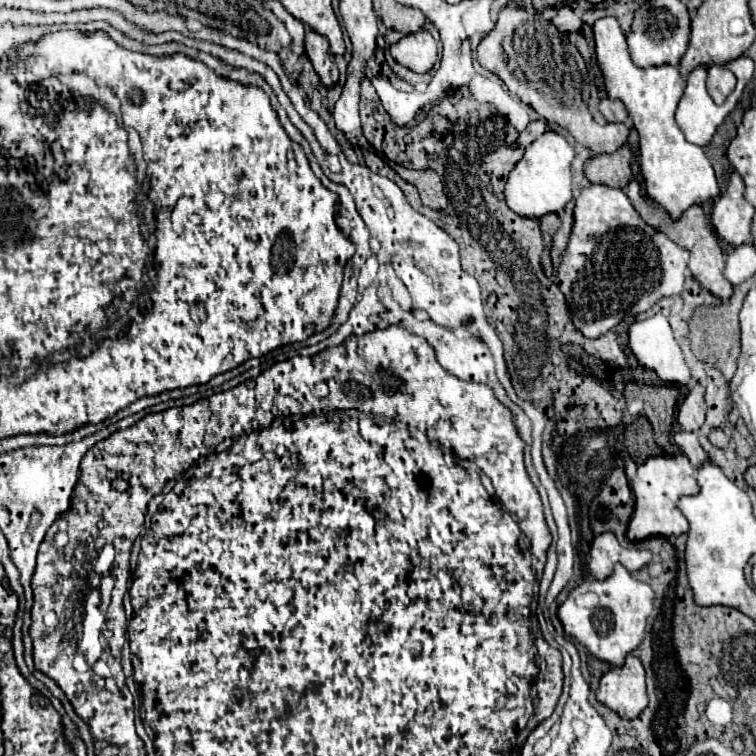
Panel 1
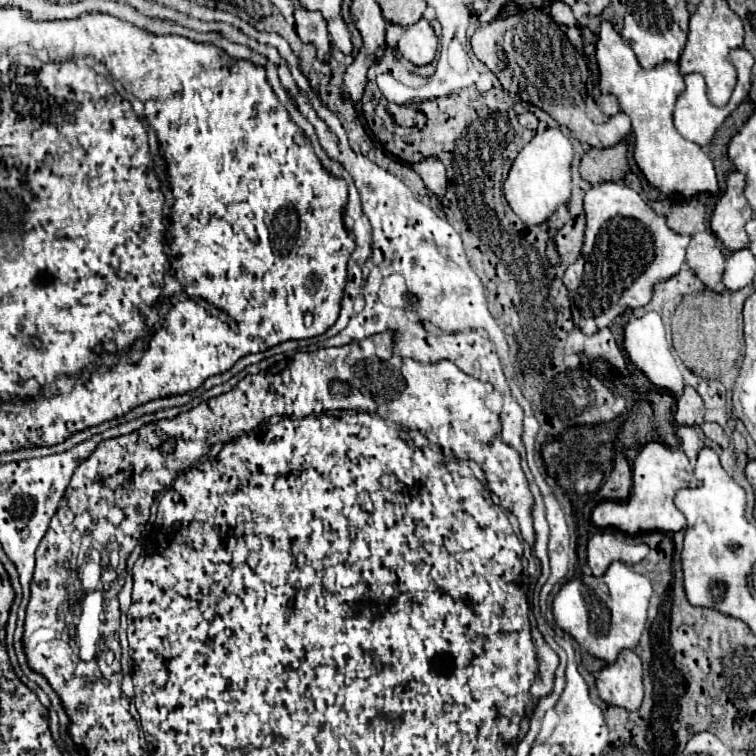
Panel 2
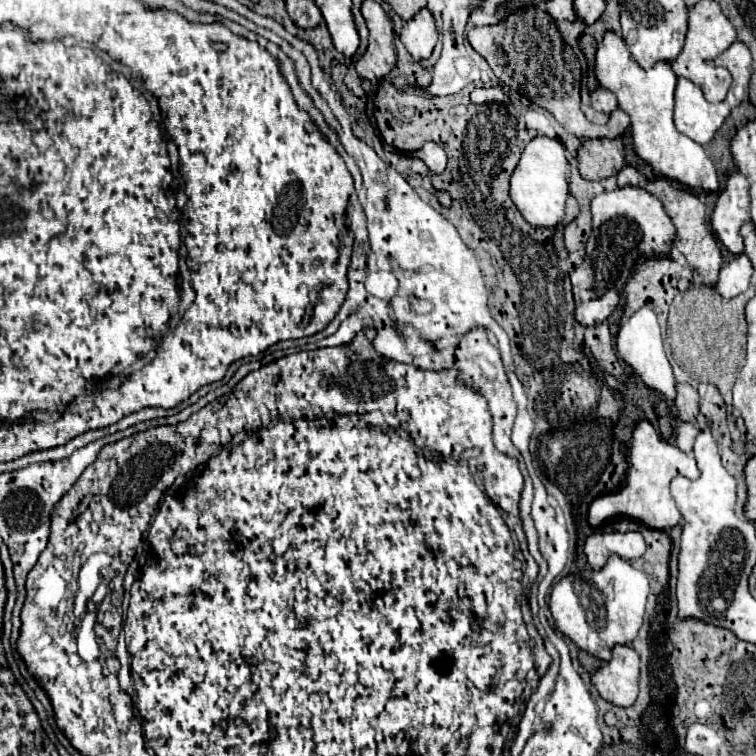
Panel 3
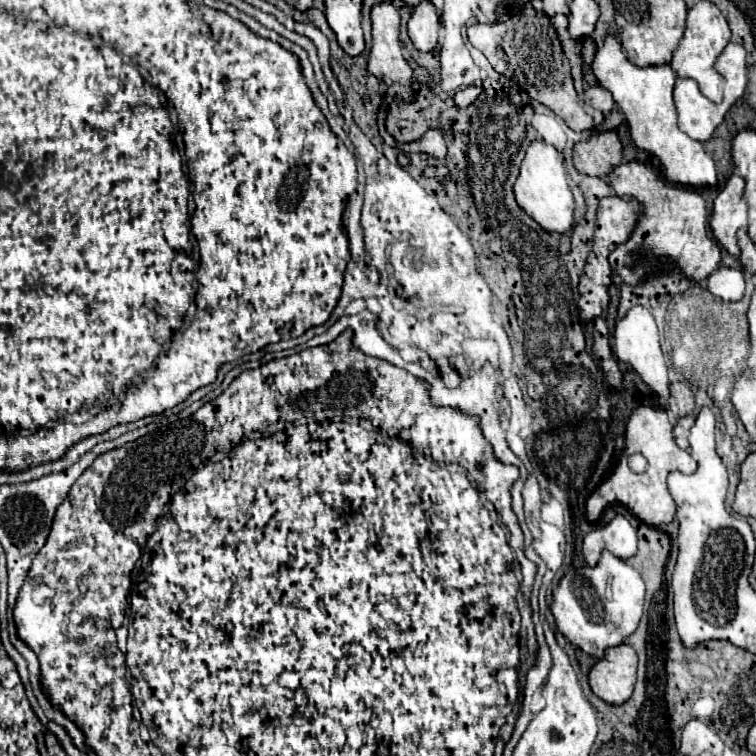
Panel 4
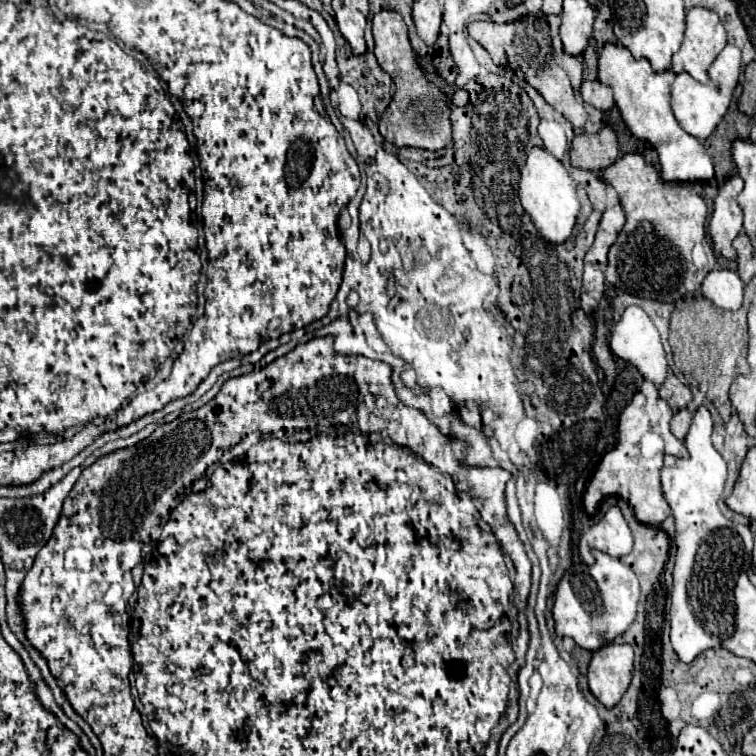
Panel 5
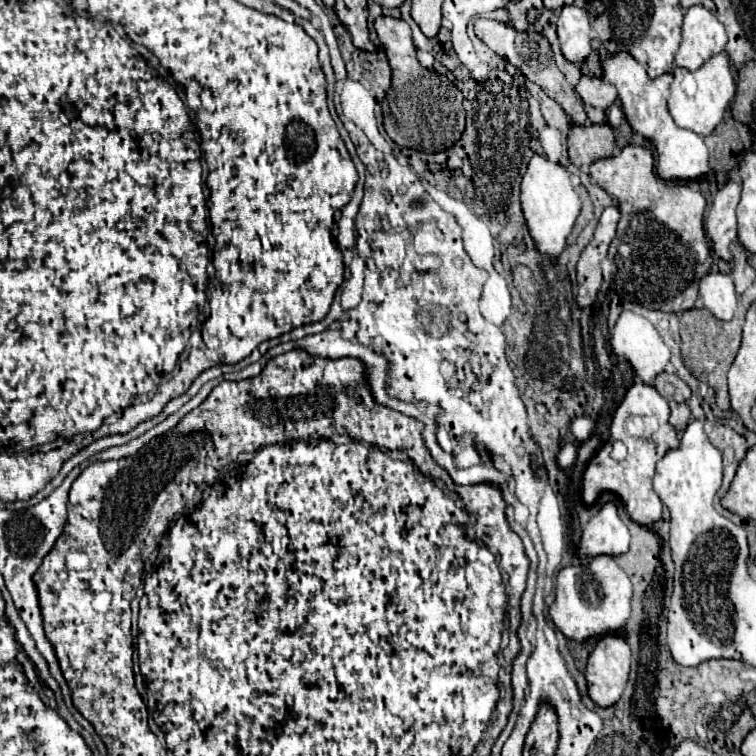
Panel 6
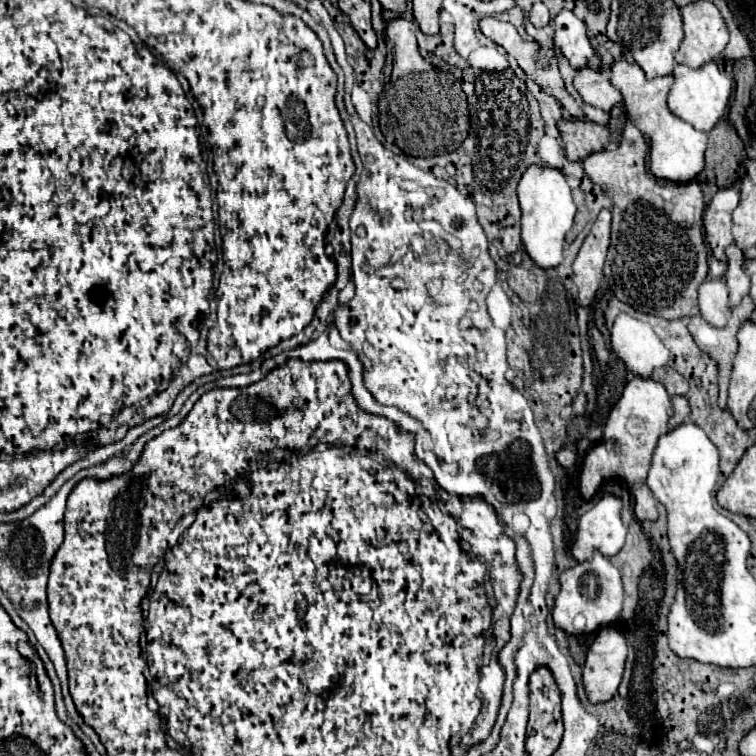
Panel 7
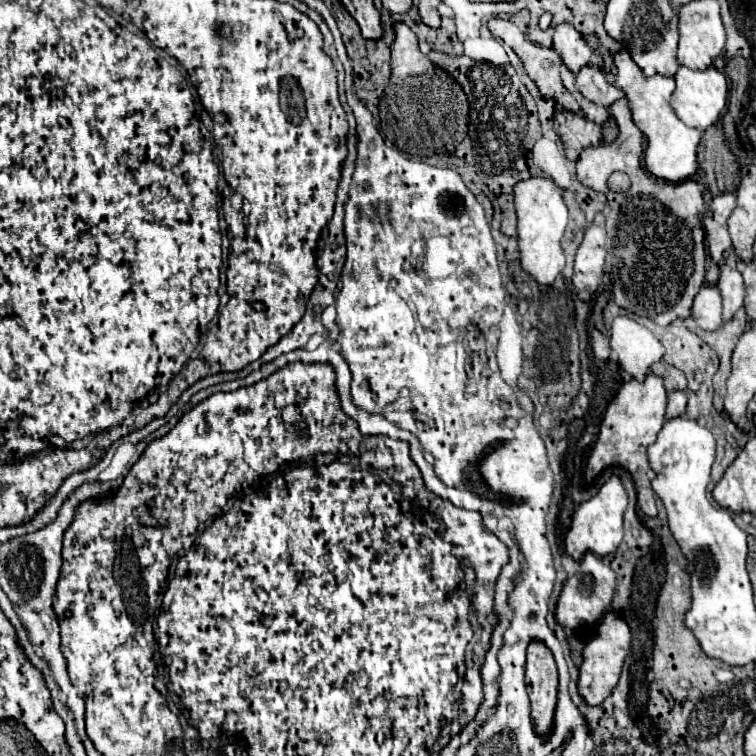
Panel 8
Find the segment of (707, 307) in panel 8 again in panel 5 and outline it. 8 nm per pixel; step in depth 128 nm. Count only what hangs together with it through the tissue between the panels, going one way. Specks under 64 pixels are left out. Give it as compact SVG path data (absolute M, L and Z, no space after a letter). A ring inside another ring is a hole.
M710 270L702 282L702 294L718 308L738 310L742 306L744 282L732 270Z

